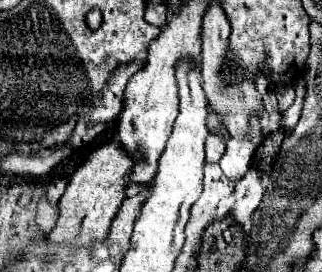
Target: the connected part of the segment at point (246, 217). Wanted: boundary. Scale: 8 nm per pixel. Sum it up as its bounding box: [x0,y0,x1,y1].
[230,167,264,225]

